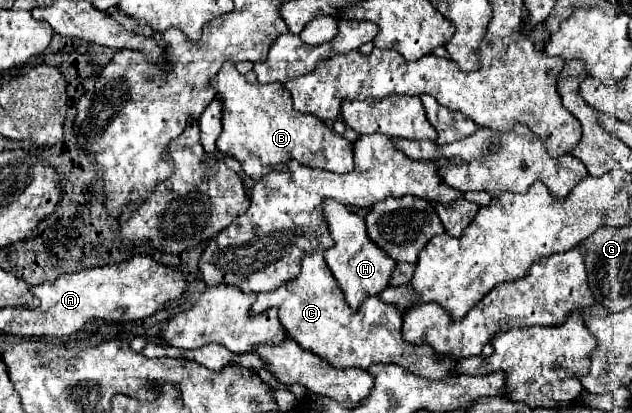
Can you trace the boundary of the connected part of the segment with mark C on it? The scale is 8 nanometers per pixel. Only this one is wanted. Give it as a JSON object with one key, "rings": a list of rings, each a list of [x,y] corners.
{"rings":[[[323,251],[311,253],[303,259],[301,273],[287,285],[259,293],[253,305],[255,313],[261,313],[269,307],[279,309],[279,321],[283,323],[287,335],[295,339],[303,349],[313,351],[321,359],[327,359],[337,369],[369,369],[373,363],[395,363],[413,371],[419,377],[427,379],[445,379],[457,359],[439,355],[431,345],[411,345],[401,339],[401,313],[395,305],[383,303],[379,297],[369,297],[359,311],[351,311],[345,303],[345,297],[335,283],[331,271],[325,265]]]}

